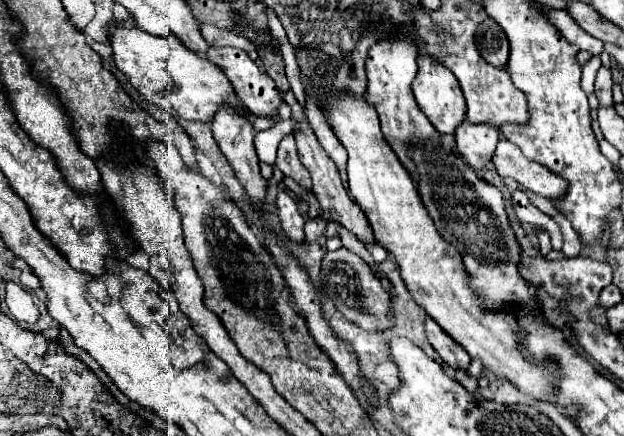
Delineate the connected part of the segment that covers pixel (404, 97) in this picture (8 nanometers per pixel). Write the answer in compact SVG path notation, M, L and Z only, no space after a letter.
M404 23L402 27L398 27L390 39L378 41L376 45L370 47L368 57L366 57L366 79L368 79L368 87L366 87L366 101L370 105L374 105L378 119L380 119L380 127L384 133L386 143L394 149L394 153L398 155L398 159L402 161L402 165L410 171L410 175L416 179L416 171L414 171L414 163L410 161L410 157L406 155L406 141L410 135L422 137L422 139L434 139L440 141L440 135L434 131L434 127L430 127L426 115L422 115L422 111L418 111L416 99L412 95L412 81L416 77L416 57L418 57L418 47L414 45L412 39L412 29Z

